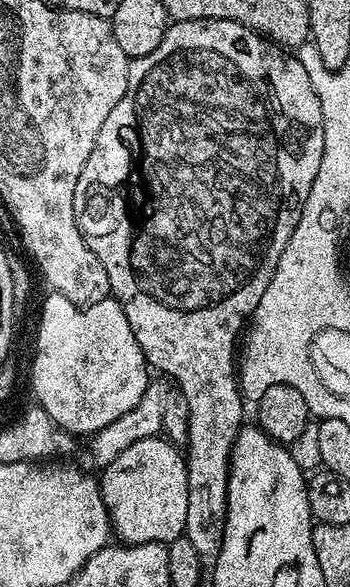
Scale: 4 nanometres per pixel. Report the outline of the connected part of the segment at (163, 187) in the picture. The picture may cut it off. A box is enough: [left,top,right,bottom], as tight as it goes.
[73,19,325,569]

